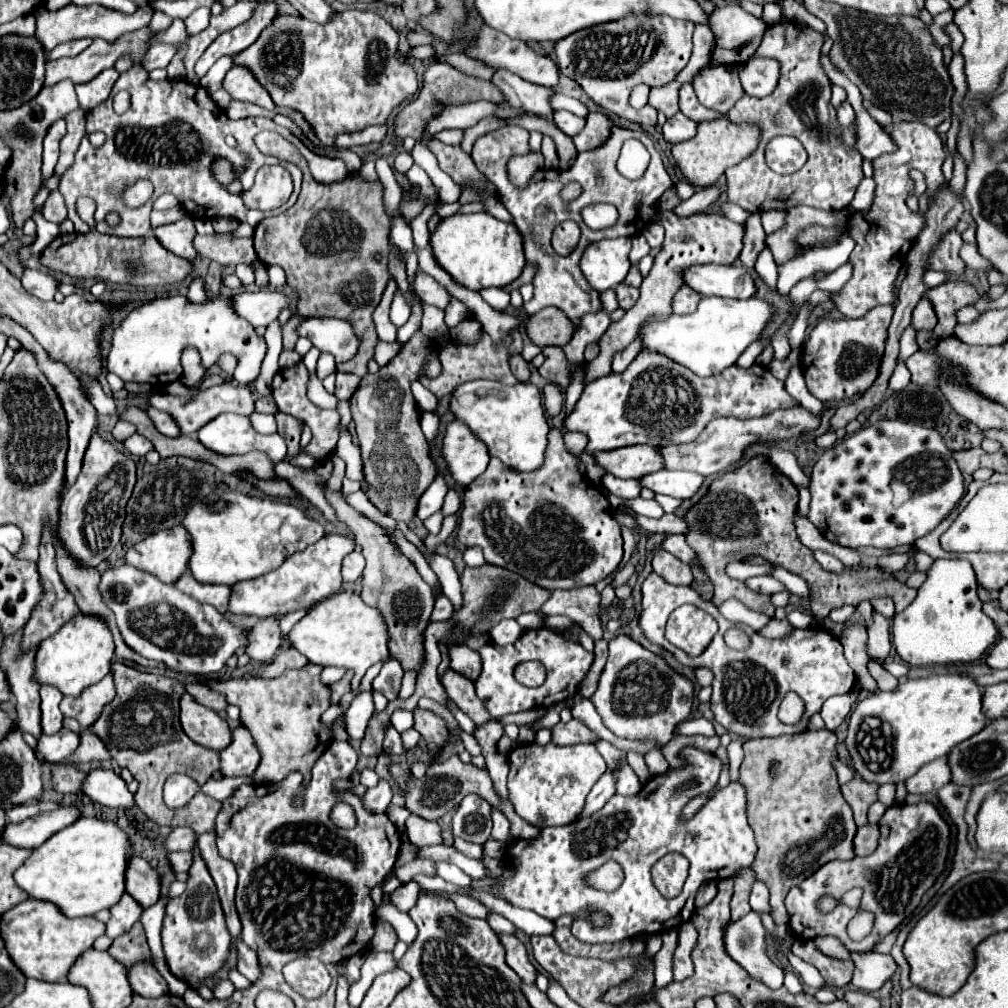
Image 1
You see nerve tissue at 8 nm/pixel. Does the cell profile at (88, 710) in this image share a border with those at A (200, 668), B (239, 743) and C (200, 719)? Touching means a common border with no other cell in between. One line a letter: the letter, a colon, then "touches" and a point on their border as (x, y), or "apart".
A: apart
B: apart
C: apart

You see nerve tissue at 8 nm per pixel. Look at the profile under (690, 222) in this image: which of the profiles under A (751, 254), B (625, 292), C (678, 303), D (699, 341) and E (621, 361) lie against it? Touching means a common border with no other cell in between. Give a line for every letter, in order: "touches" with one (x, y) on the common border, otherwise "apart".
A: touches (742, 241)
B: touches (636, 300)
C: touches (673, 297)
D: touches (647, 317)
E: touches (618, 352)

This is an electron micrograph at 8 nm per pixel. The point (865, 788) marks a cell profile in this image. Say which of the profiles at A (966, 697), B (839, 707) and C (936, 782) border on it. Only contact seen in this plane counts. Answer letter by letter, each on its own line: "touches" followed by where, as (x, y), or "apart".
A: touches (867, 780)
B: apart
C: apart

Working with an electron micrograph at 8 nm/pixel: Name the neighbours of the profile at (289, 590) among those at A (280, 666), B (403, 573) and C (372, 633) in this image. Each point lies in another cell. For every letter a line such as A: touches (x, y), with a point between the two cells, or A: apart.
A: apart
B: touches (353, 536)
C: touches (326, 598)

